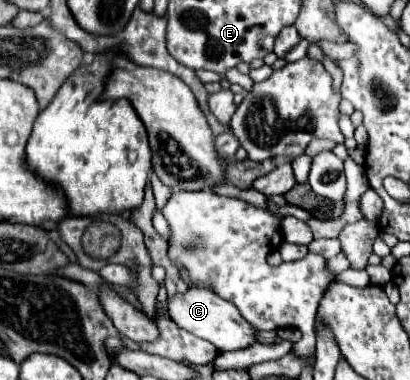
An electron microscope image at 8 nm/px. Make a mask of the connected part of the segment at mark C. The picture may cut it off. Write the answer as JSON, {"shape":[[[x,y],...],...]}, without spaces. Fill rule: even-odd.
{"shape":[[[187,290],[183,296],[177,294],[175,298],[169,300],[169,314],[171,318],[177,322],[177,326],[185,328],[187,332],[213,342],[213,346],[217,346],[219,352],[233,352],[233,350],[245,350],[253,344],[257,344],[257,328],[249,326],[249,322],[245,322],[245,318],[241,318],[237,306],[233,306],[231,302],[219,298],[217,294],[209,292],[209,290]]]}

